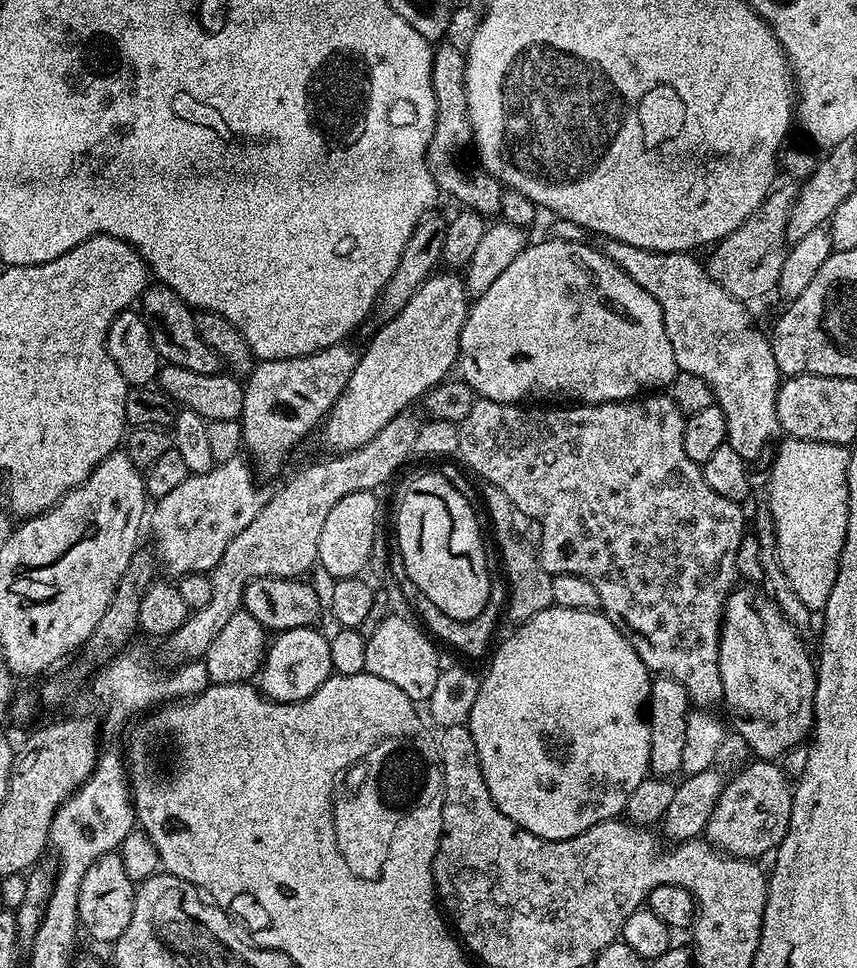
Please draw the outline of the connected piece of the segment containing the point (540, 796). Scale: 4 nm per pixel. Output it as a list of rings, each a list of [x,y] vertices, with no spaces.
[[[553,606],[535,614],[526,623],[513,627],[511,631],[513,632],[501,642],[500,649],[491,653],[492,665],[488,668],[488,677],[485,675],[481,679],[478,698],[474,698],[474,706],[470,710],[466,726],[474,738],[478,762],[482,766],[490,798],[496,803],[498,810],[506,814],[506,818],[513,820],[519,828],[525,828],[530,834],[543,840],[574,838],[590,830],[590,826],[619,817],[627,809],[630,794],[634,794],[638,782],[642,782],[649,775],[650,730],[646,705],[650,691],[650,673],[642,658],[638,658],[628,637],[600,610],[587,612],[581,608]]]

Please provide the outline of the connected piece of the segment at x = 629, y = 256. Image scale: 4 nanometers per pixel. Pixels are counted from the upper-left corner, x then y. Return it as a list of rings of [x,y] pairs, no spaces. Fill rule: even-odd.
[[[607,238],[599,241],[600,252],[610,258],[646,294],[650,294],[662,306],[662,322],[666,326],[666,334],[670,338],[670,346],[674,350],[677,369],[681,372],[698,374],[706,386],[710,386],[714,403],[726,414],[726,443],[749,466],[764,466],[769,463],[781,439],[780,423],[776,413],[776,399],[782,383],[778,370],[778,362],[774,362],[772,341],[756,329],[752,316],[747,312],[745,301],[736,300],[714,281],[707,267],[695,259],[695,255],[687,252],[655,252],[642,250],[638,246],[630,246],[626,242],[618,242]]]

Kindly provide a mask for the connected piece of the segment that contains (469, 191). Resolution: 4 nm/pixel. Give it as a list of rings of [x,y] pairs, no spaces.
[[[437,43],[432,53],[432,89],[436,99],[436,121],[434,134],[428,143],[428,169],[437,189],[443,195],[445,192],[446,195],[453,196],[460,206],[469,212],[479,212],[485,218],[492,218],[500,210],[502,185],[494,177],[482,174],[481,169],[471,159],[463,160],[464,147],[469,147],[472,139],[466,102],[465,53],[461,49],[459,52],[454,45],[448,43]]]

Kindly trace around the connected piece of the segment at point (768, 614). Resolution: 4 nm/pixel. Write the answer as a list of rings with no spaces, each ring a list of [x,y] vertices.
[[[737,586],[732,589],[726,606],[724,607],[724,623],[720,629],[720,649],[718,650],[718,666],[722,674],[722,690],[724,691],[723,707],[728,707],[728,712],[732,715],[732,724],[740,731],[742,739],[748,743],[748,748],[756,758],[780,758],[787,752],[790,746],[805,743],[806,734],[812,730],[812,690],[814,687],[814,664],[813,661],[804,660],[804,648],[800,644],[796,644],[797,629],[791,627],[787,620],[780,615],[778,605],[773,603],[773,599],[769,595],[758,594],[756,596],[755,587]]]

